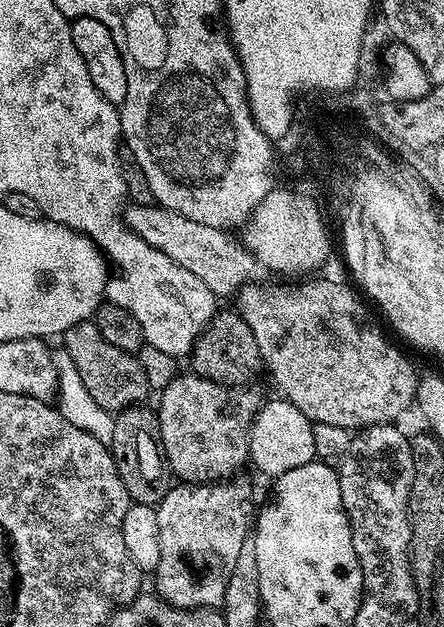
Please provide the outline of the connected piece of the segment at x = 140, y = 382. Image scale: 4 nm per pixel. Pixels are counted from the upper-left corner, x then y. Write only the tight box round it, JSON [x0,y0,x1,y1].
[62,320,150,413]

